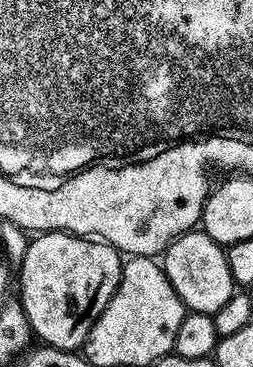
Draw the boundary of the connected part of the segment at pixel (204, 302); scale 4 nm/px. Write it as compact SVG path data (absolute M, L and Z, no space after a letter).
M190 230L173 237L169 247L160 257L159 263L165 270L165 277L171 282L175 294L190 312L208 312L210 314L219 310L235 294L235 285L231 278L231 268L227 266L226 249L216 244L204 230Z

